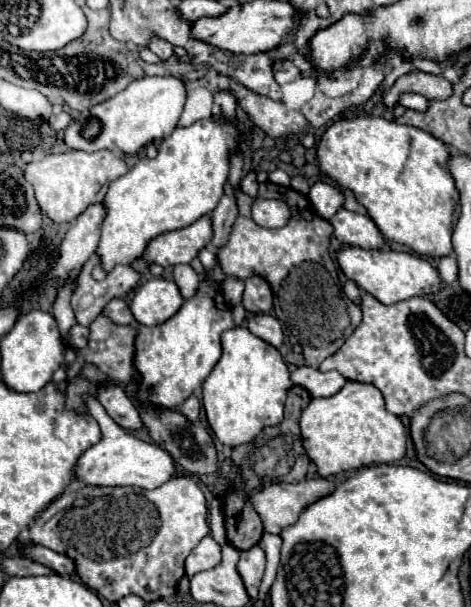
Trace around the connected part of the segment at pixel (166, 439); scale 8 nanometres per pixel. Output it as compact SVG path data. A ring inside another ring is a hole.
M143 404L137 408L139 416L149 432L149 436L159 444L163 450L167 450L177 464L181 464L191 474L215 474L217 472L217 450L209 436L209 432L199 424L187 420L179 410L167 410L153 404Z

